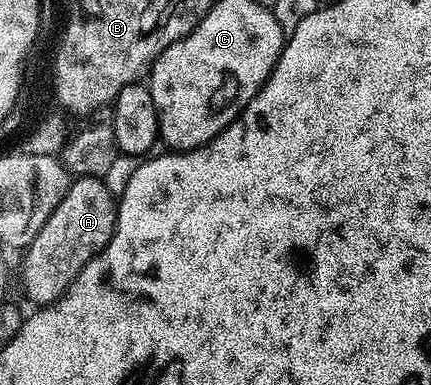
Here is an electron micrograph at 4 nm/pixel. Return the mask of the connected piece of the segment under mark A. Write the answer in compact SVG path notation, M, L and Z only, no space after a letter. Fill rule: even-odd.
M77 178L70 181L59 208L47 216L39 236L25 247L21 262L21 290L34 307L51 306L67 292L79 272L111 240L117 227L118 199L101 178Z

